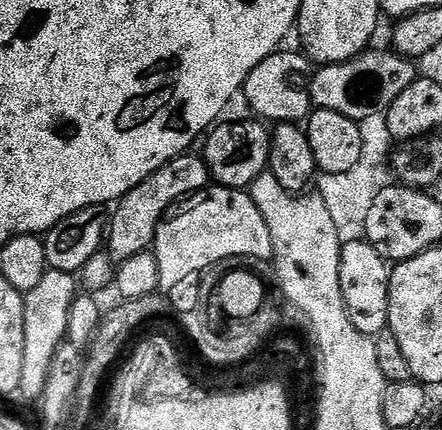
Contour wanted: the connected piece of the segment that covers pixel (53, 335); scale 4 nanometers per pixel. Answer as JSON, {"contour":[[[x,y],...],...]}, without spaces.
{"contour":[[[49,268],[34,290],[24,293],[22,327],[26,330],[26,350],[22,358],[22,386],[20,392],[28,400],[39,401],[47,385],[52,359],[60,344],[68,339],[70,312],[78,295],[78,280],[73,273]]]}

